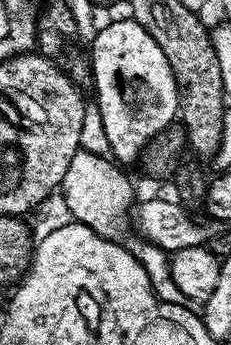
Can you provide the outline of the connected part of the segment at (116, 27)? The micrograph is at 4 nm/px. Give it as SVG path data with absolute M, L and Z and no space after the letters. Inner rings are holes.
M131 19L110 22L93 39L90 53L94 58L95 87L109 89L112 93L119 89L132 93L132 117L136 120L137 142L148 141L177 116L176 80L170 63L162 47L154 43L152 36L138 22Z

